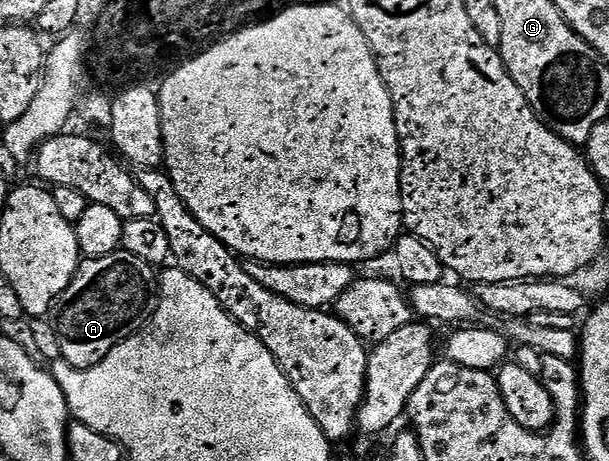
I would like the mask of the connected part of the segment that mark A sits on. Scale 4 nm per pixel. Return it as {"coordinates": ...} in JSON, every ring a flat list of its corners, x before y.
{"coordinates":[[122,251,110,253,104,257,89,257,79,262,79,270,73,275,69,287,53,306,53,324,56,337,60,341,60,358,74,367,75,369,88,369,113,347,117,347,127,337,138,333,155,313,155,307,159,304,159,277,157,276,156,266,145,263,145,259,137,259,137,255,129,255]]}

